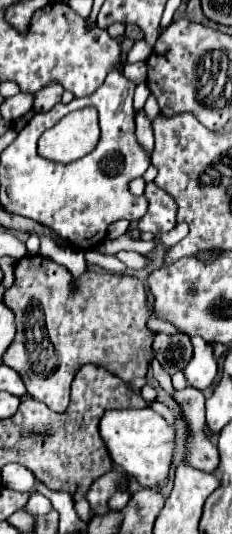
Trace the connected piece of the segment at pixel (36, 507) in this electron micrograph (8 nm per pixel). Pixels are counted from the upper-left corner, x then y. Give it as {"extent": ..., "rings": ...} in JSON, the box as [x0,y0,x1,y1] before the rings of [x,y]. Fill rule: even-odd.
{"extent":[24,494,52,516],"rings":[[[30,494],[30,498],[28,498],[28,502],[26,502],[26,506],[24,506],[24,510],[28,512],[28,514],[32,514],[32,516],[36,516],[36,514],[46,514],[46,510],[50,510],[52,506],[50,506],[50,500],[46,498],[46,496],[42,496],[42,494]]]}

